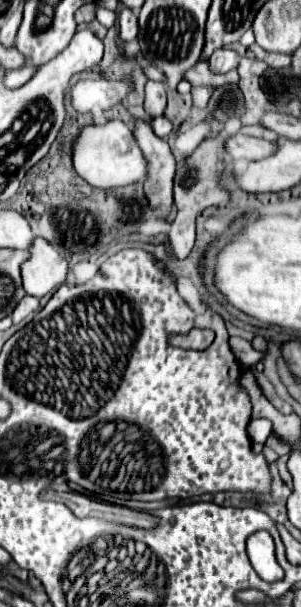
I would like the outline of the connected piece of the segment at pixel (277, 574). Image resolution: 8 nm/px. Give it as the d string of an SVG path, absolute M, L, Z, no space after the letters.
M260 530L248 538L248 558L262 580L268 580L268 582L282 580L284 572L278 568L276 556L274 556L274 540L268 532Z

